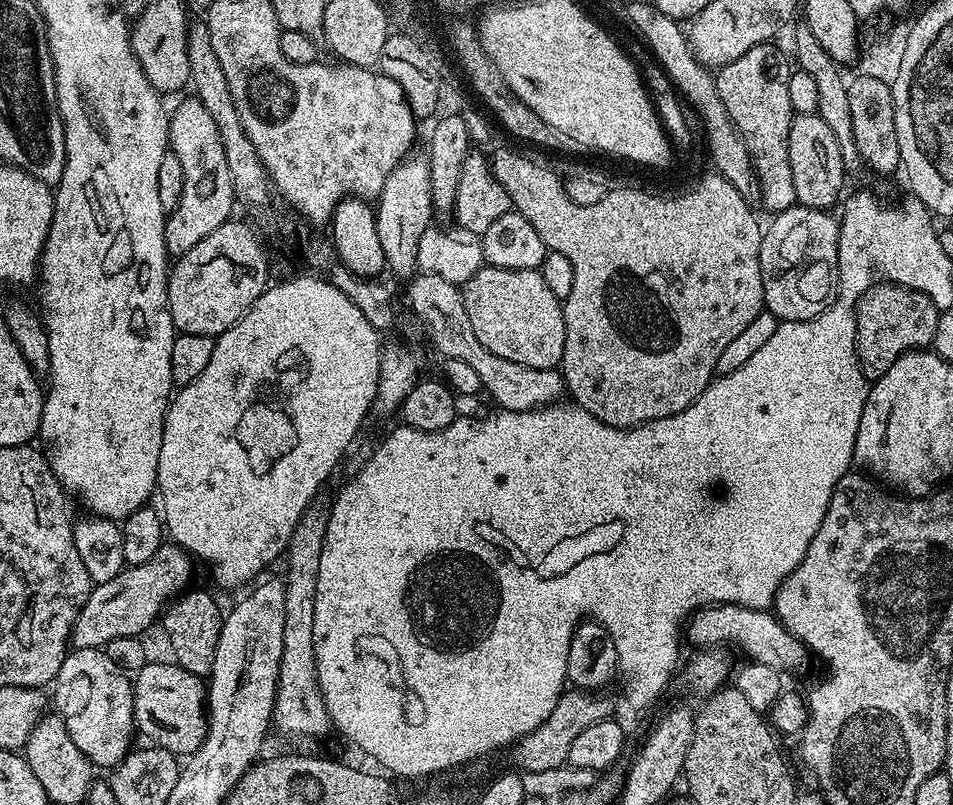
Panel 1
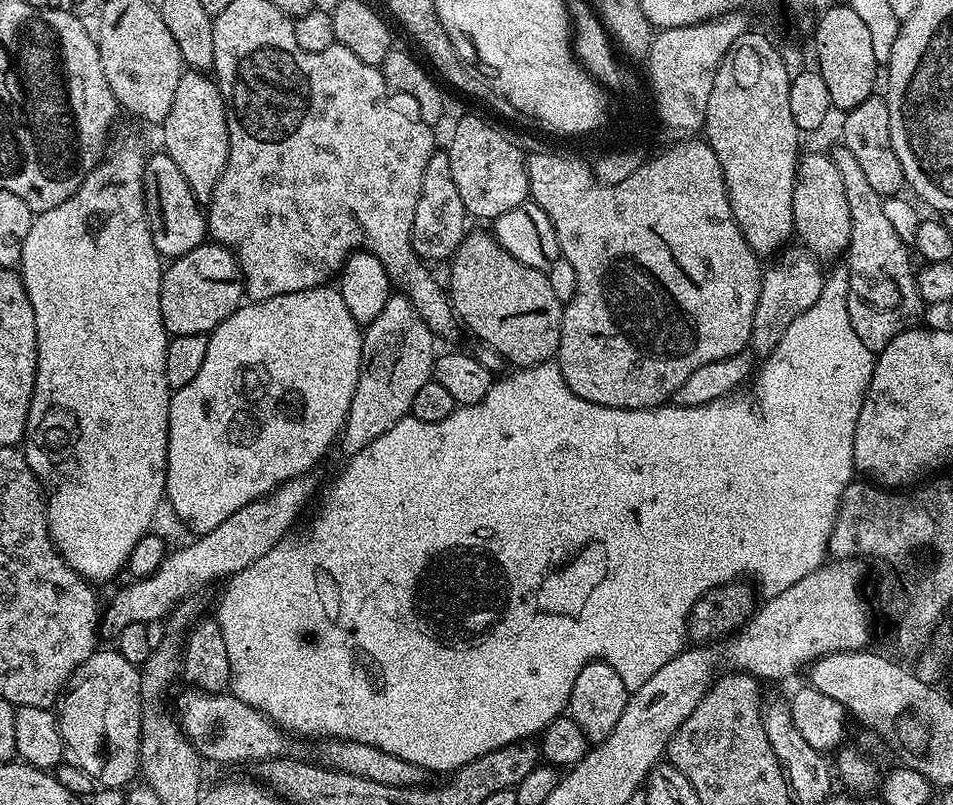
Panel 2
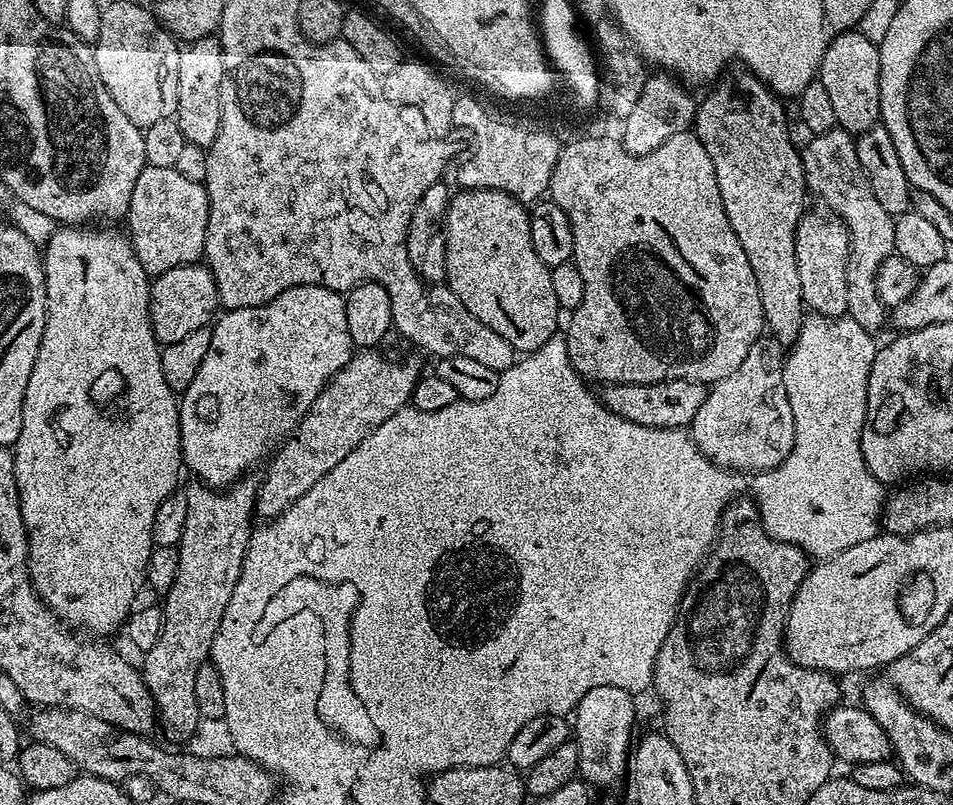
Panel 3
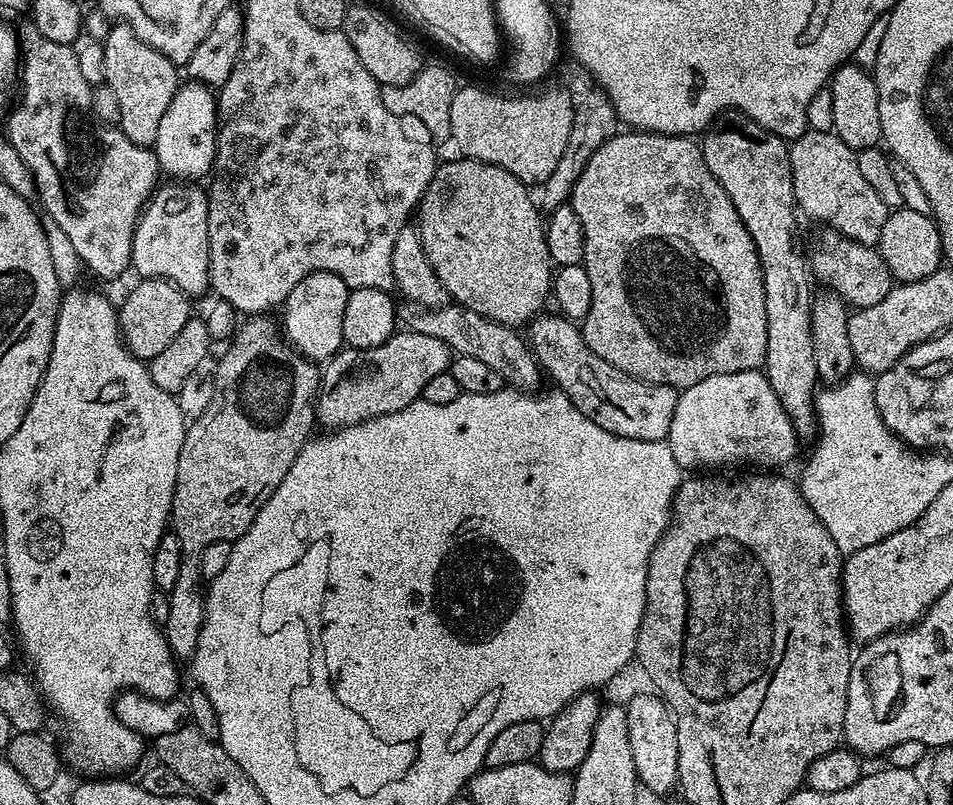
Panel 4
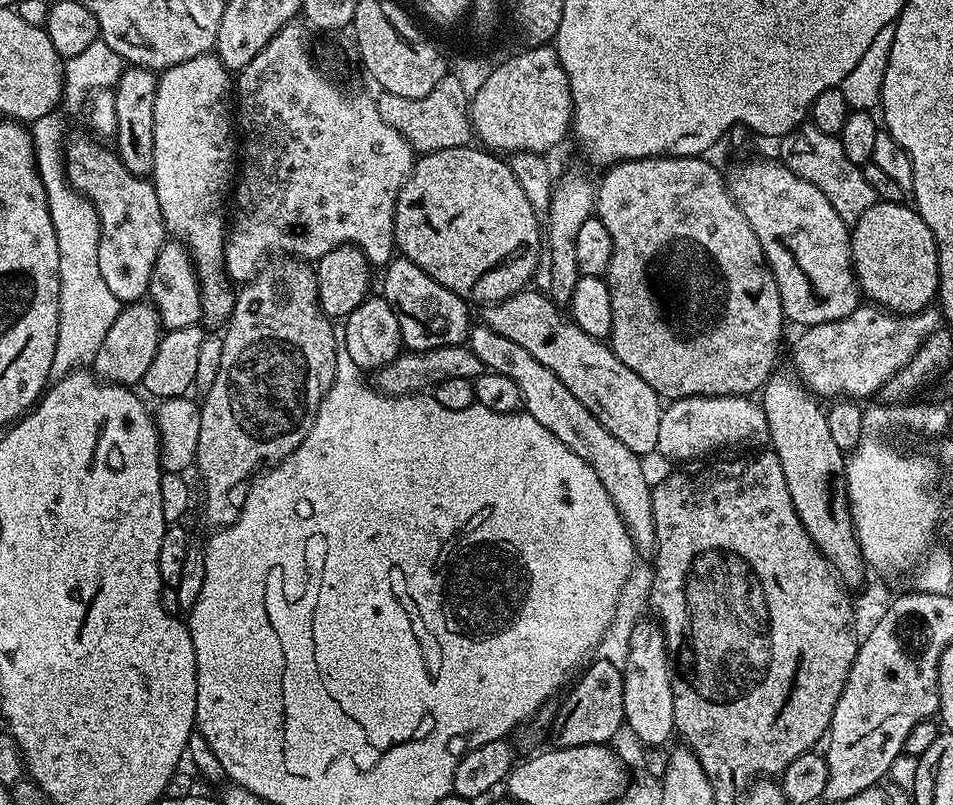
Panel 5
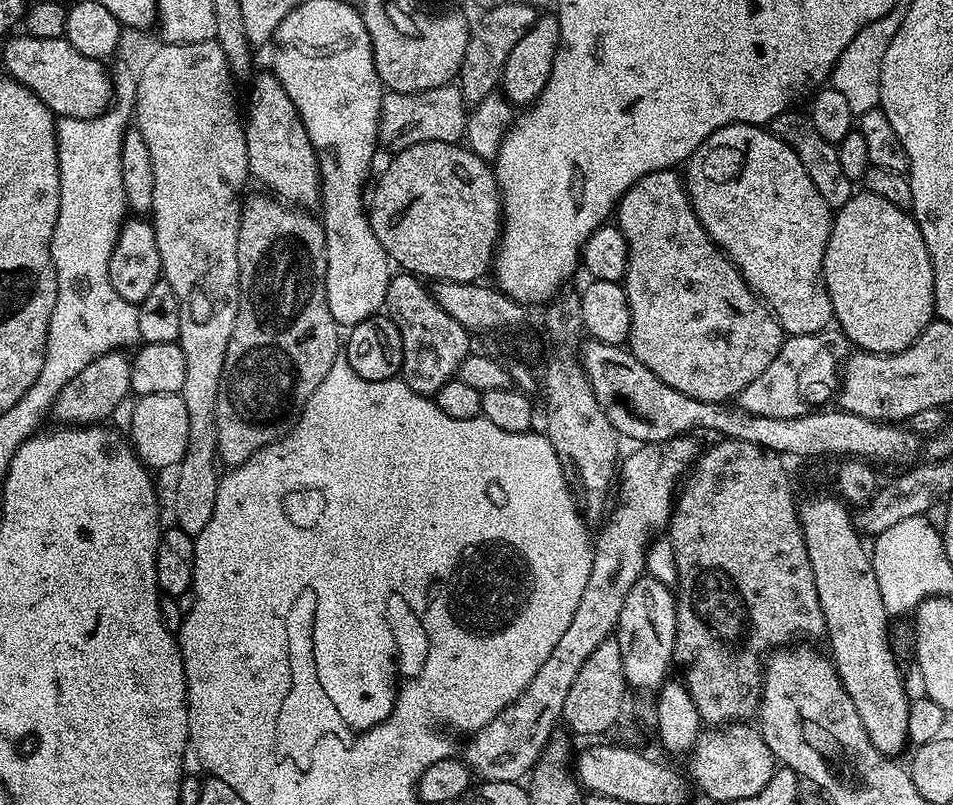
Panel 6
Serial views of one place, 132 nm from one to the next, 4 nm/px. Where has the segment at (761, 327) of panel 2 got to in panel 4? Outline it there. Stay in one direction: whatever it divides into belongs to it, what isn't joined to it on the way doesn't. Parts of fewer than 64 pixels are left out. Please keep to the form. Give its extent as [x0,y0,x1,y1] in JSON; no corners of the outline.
[666,368,798,470]

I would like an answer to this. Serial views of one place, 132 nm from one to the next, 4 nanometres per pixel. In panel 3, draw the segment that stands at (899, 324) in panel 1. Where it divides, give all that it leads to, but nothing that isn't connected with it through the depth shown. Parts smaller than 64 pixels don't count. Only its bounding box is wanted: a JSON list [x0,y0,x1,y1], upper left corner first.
[803,126,896,334]

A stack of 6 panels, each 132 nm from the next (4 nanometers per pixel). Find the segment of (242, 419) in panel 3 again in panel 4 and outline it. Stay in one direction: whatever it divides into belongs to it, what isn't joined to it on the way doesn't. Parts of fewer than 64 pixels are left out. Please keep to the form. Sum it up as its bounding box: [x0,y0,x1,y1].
[282,272,350,362]

